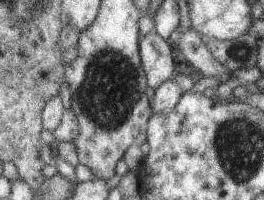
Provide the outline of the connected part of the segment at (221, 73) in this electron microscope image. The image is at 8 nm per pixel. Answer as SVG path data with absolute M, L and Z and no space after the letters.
M191 27L181 33L175 32L173 38L177 42L177 48L183 58L200 76L219 78L221 83L228 80L229 70L213 58L213 54L203 43L202 37Z

